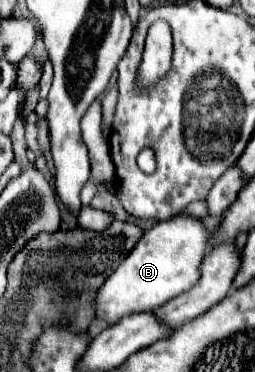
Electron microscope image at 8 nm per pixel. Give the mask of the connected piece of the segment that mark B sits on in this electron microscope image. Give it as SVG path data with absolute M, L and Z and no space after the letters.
M176 215L168 221L160 221L152 229L144 231L136 247L128 253L128 259L116 267L116 271L96 289L94 315L108 325L118 323L122 317L152 311L164 305L168 299L190 289L198 279L198 265L208 249L208 231L198 219Z

